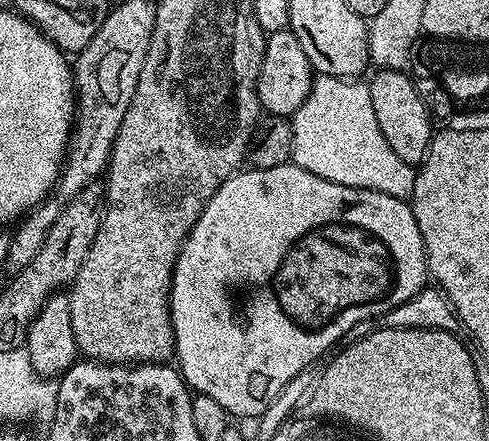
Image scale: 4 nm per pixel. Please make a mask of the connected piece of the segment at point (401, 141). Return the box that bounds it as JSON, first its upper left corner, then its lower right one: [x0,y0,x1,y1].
[369,70,432,165]

